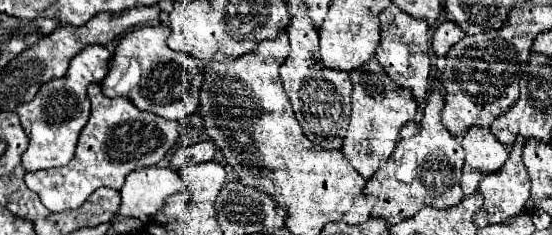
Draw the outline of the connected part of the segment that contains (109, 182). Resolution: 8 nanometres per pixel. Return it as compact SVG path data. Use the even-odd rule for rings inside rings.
M100 84L88 86L88 98L92 102L92 116L86 128L82 128L74 160L66 166L28 172L24 176L26 186L34 190L42 198L42 204L46 204L46 208L52 212L80 208L86 198L102 186L120 190L128 172L158 164L170 146L178 140L178 122L142 112L126 98L106 98Z

